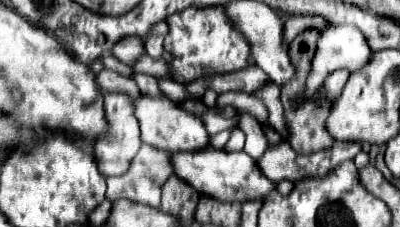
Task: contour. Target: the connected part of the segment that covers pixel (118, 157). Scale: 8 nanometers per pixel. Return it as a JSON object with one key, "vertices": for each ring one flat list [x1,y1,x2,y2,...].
{"vertices":[[110,93,110,95,106,95,106,99,104,99,104,113,106,113,108,129,94,145,94,159,98,163,98,171,104,177,120,177,120,175,124,175,128,171,130,161,134,159,134,155,138,153,138,149,142,145,142,141,140,141,140,127,138,127,138,121,134,117,134,107,132,107,130,95,124,95,124,93]]}

